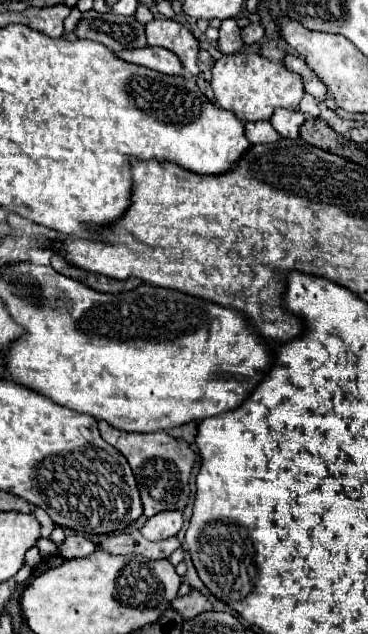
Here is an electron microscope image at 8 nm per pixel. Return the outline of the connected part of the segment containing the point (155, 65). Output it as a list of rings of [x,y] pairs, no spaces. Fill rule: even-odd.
[[[162,47],[124,49],[122,53],[118,53],[118,57],[128,63],[134,63],[134,65],[150,67],[164,75],[184,75],[184,65],[178,61],[178,57],[174,57],[174,53],[170,53],[168,49],[162,49]]]

